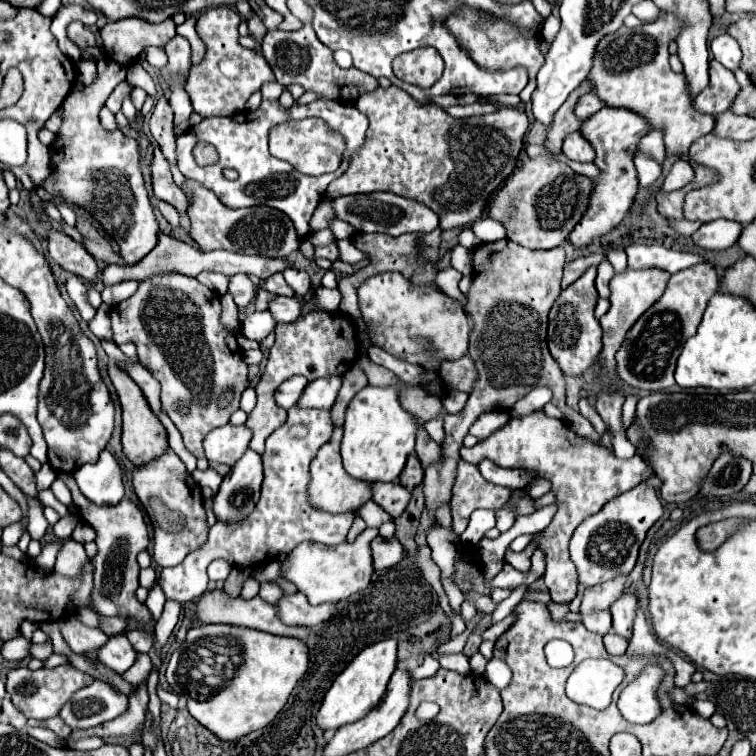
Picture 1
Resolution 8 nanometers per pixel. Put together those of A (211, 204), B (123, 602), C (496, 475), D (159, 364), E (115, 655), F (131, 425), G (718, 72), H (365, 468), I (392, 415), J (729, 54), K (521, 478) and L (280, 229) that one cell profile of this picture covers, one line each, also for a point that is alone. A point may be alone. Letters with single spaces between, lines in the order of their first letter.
A L
B
C K
D
E
F
G
H I
J

